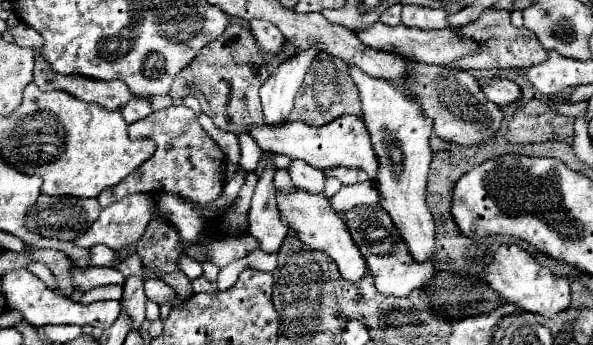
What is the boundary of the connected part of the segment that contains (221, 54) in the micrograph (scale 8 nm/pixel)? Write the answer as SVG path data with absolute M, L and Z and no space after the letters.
M233 23L223 31L219 41L207 45L179 77L175 77L169 95L173 99L183 99L193 95L201 103L201 111L213 119L213 123L231 133L247 133L251 125L263 123L263 111L259 101L259 89L269 77L267 65L263 61L263 51L257 47L255 37L249 29Z

